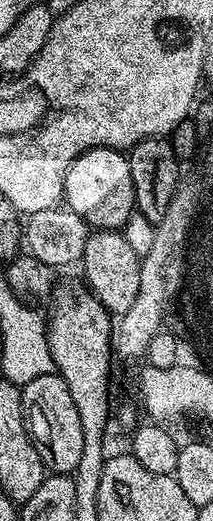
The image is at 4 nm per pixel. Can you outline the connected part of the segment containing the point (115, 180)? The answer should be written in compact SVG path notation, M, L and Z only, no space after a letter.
M96 147L83 153L65 174L64 202L93 229L121 229L135 212L129 160L110 147Z

